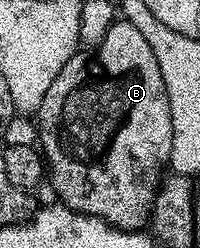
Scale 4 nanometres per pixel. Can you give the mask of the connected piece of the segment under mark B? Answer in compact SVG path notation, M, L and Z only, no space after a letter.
M116 19L112 23L112 27L108 27L108 31L102 36L98 45L83 48L75 53L72 59L68 59L68 63L64 63L60 75L56 75L56 79L52 79L52 87L48 87L48 91L44 95L42 106L38 108L36 114L36 120L38 120L38 129L42 132L40 149L48 166L48 181L54 184L54 189L58 192L57 200L61 204L80 211L84 215L92 215L102 221L107 221L114 229L140 231L149 226L150 212L154 209L154 196L157 195L158 186L164 180L162 168L165 170L170 163L172 111L168 103L168 91L164 87L164 75L160 75L160 63L156 63L156 55L148 43L148 39L144 39L144 35L140 35L139 29L132 27L130 21Z

